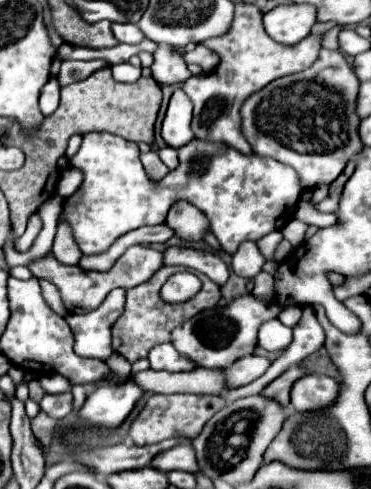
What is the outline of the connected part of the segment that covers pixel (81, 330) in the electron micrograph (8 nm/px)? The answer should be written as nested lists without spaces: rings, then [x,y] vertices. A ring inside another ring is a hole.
[[[117,288],[109,292],[109,296],[103,300],[103,304],[97,310],[87,314],[65,316],[67,324],[73,330],[75,352],[79,356],[107,360],[113,354],[109,328],[123,312],[123,304],[125,304],[125,290]]]

